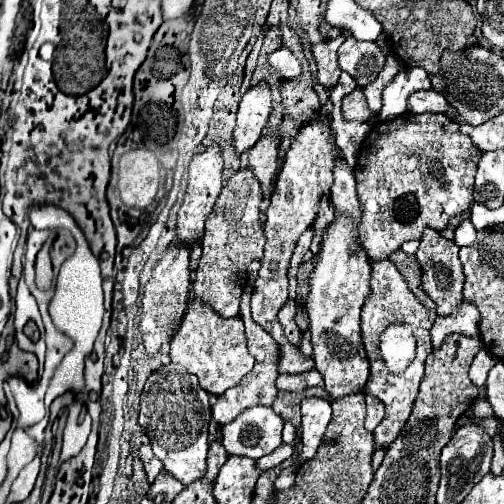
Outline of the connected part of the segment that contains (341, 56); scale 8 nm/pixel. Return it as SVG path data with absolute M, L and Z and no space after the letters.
M350 35L338 49L338 67L350 73L356 79L358 87L366 87L368 83L372 83L382 71L386 59L388 53L382 51L378 43L358 41Z

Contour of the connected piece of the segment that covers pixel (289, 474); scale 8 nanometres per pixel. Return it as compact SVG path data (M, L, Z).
M286 467L286 469L282 469L280 477L278 477L276 483L274 483L274 489L276 489L276 491L284 491L284 489L292 487L292 485L294 485L294 477L296 477L296 467Z

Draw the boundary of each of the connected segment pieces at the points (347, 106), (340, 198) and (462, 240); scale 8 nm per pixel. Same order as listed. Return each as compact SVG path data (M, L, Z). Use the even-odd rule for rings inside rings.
M354 89L350 95L346 95L342 99L342 117L346 121L356 121L356 119L358 121L368 121L370 111L368 111L362 89Z
M342 153L336 157L334 163L334 183L330 189L330 199L336 209L336 213L348 213L360 221L360 203L356 197L356 177L354 169L348 169L348 163L344 161Z
M462 221L462 223L460 223L460 227L458 227L456 233L454 233L454 241L456 241L460 247L472 245L472 243L476 241L476 229L472 227L470 221Z

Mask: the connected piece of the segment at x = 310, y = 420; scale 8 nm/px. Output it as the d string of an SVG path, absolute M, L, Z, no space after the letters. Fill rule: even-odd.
M310 397L302 401L302 443L304 443L300 455L302 461L308 461L316 455L318 447L322 445L330 419L332 419L332 409L326 399Z

